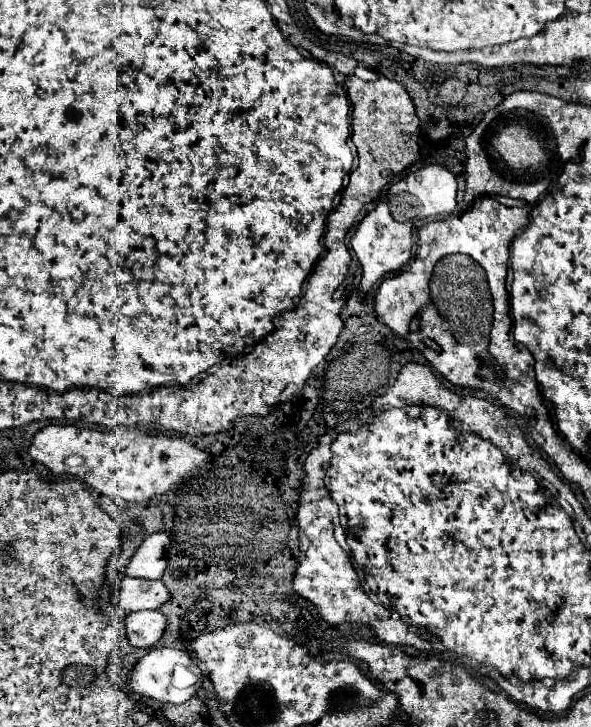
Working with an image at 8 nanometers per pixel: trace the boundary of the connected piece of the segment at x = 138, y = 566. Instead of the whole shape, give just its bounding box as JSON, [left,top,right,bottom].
[125,533,169,579]

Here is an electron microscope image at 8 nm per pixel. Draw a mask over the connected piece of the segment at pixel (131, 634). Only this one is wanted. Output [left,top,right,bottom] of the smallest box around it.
[127,611,165,649]

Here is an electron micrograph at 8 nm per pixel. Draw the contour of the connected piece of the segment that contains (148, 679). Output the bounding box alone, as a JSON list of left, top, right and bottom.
[127,647,201,703]

